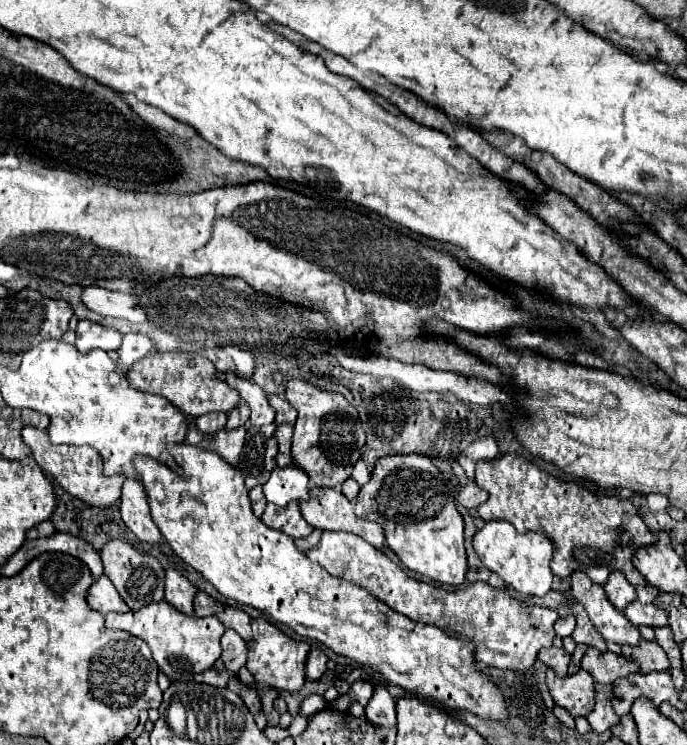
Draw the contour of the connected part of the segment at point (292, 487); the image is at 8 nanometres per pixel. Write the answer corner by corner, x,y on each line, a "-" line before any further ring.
275,467
271,477
263,485
265,499
277,507
285,507
289,501
307,499
309,477
299,467

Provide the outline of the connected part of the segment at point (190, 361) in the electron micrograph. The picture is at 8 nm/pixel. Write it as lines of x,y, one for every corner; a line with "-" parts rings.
149,353
145,359
137,361
129,369
127,381
137,391
165,397
177,409
191,417
199,417
209,411
227,413
239,403
237,391
233,391
223,379
219,379
215,365
207,357
193,353

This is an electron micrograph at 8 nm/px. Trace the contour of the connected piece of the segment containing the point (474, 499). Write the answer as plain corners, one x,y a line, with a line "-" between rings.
459,467
459,473
455,473
455,475
459,477
459,485
461,485
461,489
459,489
459,503
465,509
477,509
481,503
485,503
489,499
487,491
479,489
475,481
467,479
467,475
465,475
465,471
461,467

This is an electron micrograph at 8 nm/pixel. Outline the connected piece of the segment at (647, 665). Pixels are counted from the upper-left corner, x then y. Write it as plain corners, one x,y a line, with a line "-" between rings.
641,639
641,643
635,645
635,647
625,645
625,647
623,647
623,655
625,655
629,661
639,663
641,673
667,671
667,669
669,669
669,659
667,659
665,651
663,651
655,641

